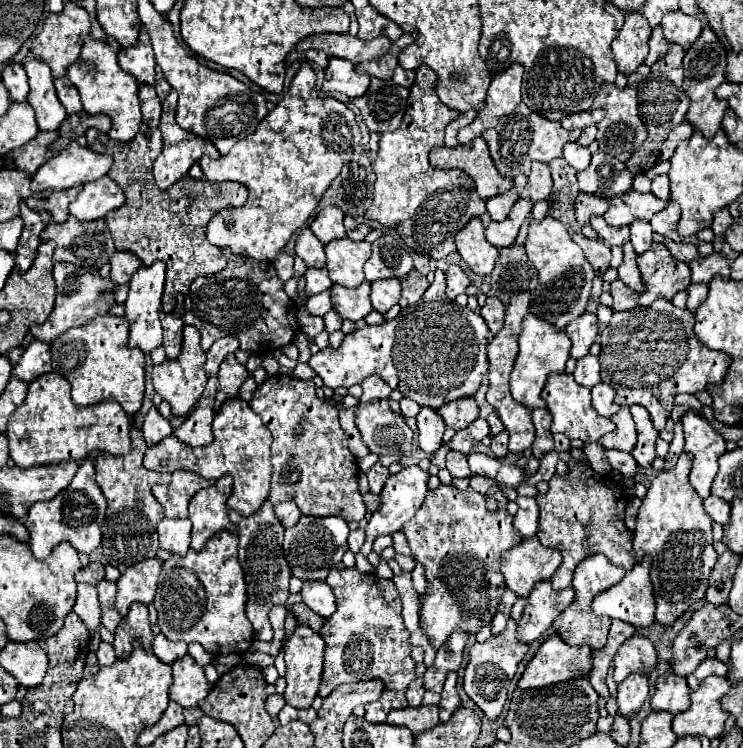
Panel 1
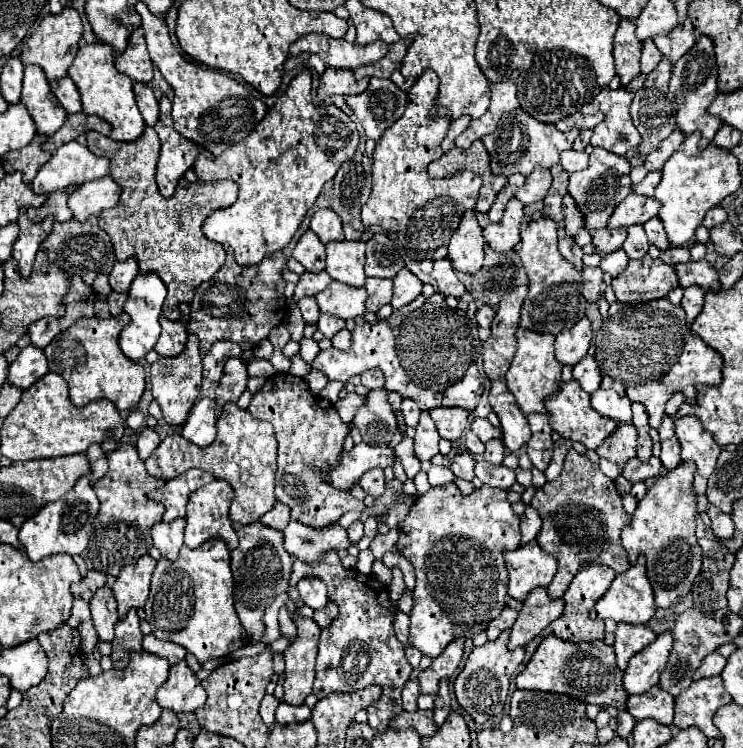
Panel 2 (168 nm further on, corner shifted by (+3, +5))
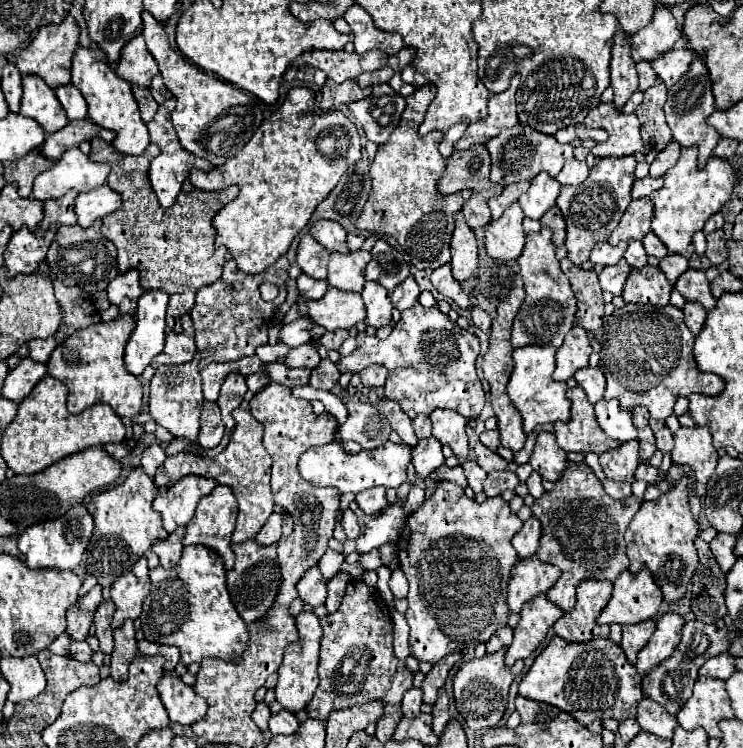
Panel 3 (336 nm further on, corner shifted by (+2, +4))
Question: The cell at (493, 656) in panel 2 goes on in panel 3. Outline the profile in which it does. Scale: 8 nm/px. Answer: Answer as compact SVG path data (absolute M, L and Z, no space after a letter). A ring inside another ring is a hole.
M500 648L494 654L474 658L470 662L466 662L458 670L458 674L454 676L456 708L464 716L466 724L476 732L486 732L486 730L494 728L500 722L500 718L502 718L502 714L506 710L506 702L508 702L508 688L510 688L512 680L524 668L522 660L518 660L514 666L506 666L504 664L504 654L506 654L506 648Z

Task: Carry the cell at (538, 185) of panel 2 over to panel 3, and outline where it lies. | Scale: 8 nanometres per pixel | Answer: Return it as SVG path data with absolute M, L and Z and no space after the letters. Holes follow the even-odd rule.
M540 172L532 180L528 192L524 192L518 202L528 218L538 220L550 206L554 206L558 192L560 192L560 184L546 172Z

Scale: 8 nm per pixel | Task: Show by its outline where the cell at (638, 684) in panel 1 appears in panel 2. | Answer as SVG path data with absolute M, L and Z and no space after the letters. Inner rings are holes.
M667 631L657 635L657 639L651 645L647 645L643 651L633 655L629 667L625 669L625 679L623 679L625 689L635 695L657 685L657 679L665 669L671 647L673 647L673 635Z

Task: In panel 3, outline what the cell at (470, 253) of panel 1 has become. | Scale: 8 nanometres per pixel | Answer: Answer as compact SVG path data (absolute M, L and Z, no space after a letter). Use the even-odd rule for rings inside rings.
M462 212L456 214L456 228L450 242L452 252L452 274L458 282L468 280L478 266L478 248L472 228L466 224Z

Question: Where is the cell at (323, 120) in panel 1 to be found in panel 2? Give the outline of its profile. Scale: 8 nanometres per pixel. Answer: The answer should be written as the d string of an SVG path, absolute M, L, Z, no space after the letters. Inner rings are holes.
M303 69L247 139L215 159L199 155L193 165L201 181L233 179L239 185L237 203L213 211L203 223L203 233L211 241L231 247L237 263L243 267L261 263L293 239L323 185L357 151L359 133L351 117L335 105L319 107L311 103L309 93L311 71Z

